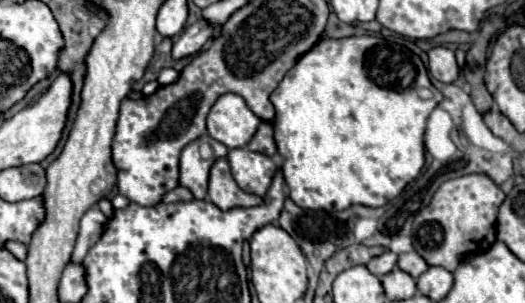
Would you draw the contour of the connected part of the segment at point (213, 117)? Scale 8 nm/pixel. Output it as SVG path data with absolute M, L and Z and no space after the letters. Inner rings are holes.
M222 95L208 113L208 135L228 149L246 147L256 133L260 119L250 111L240 95Z

